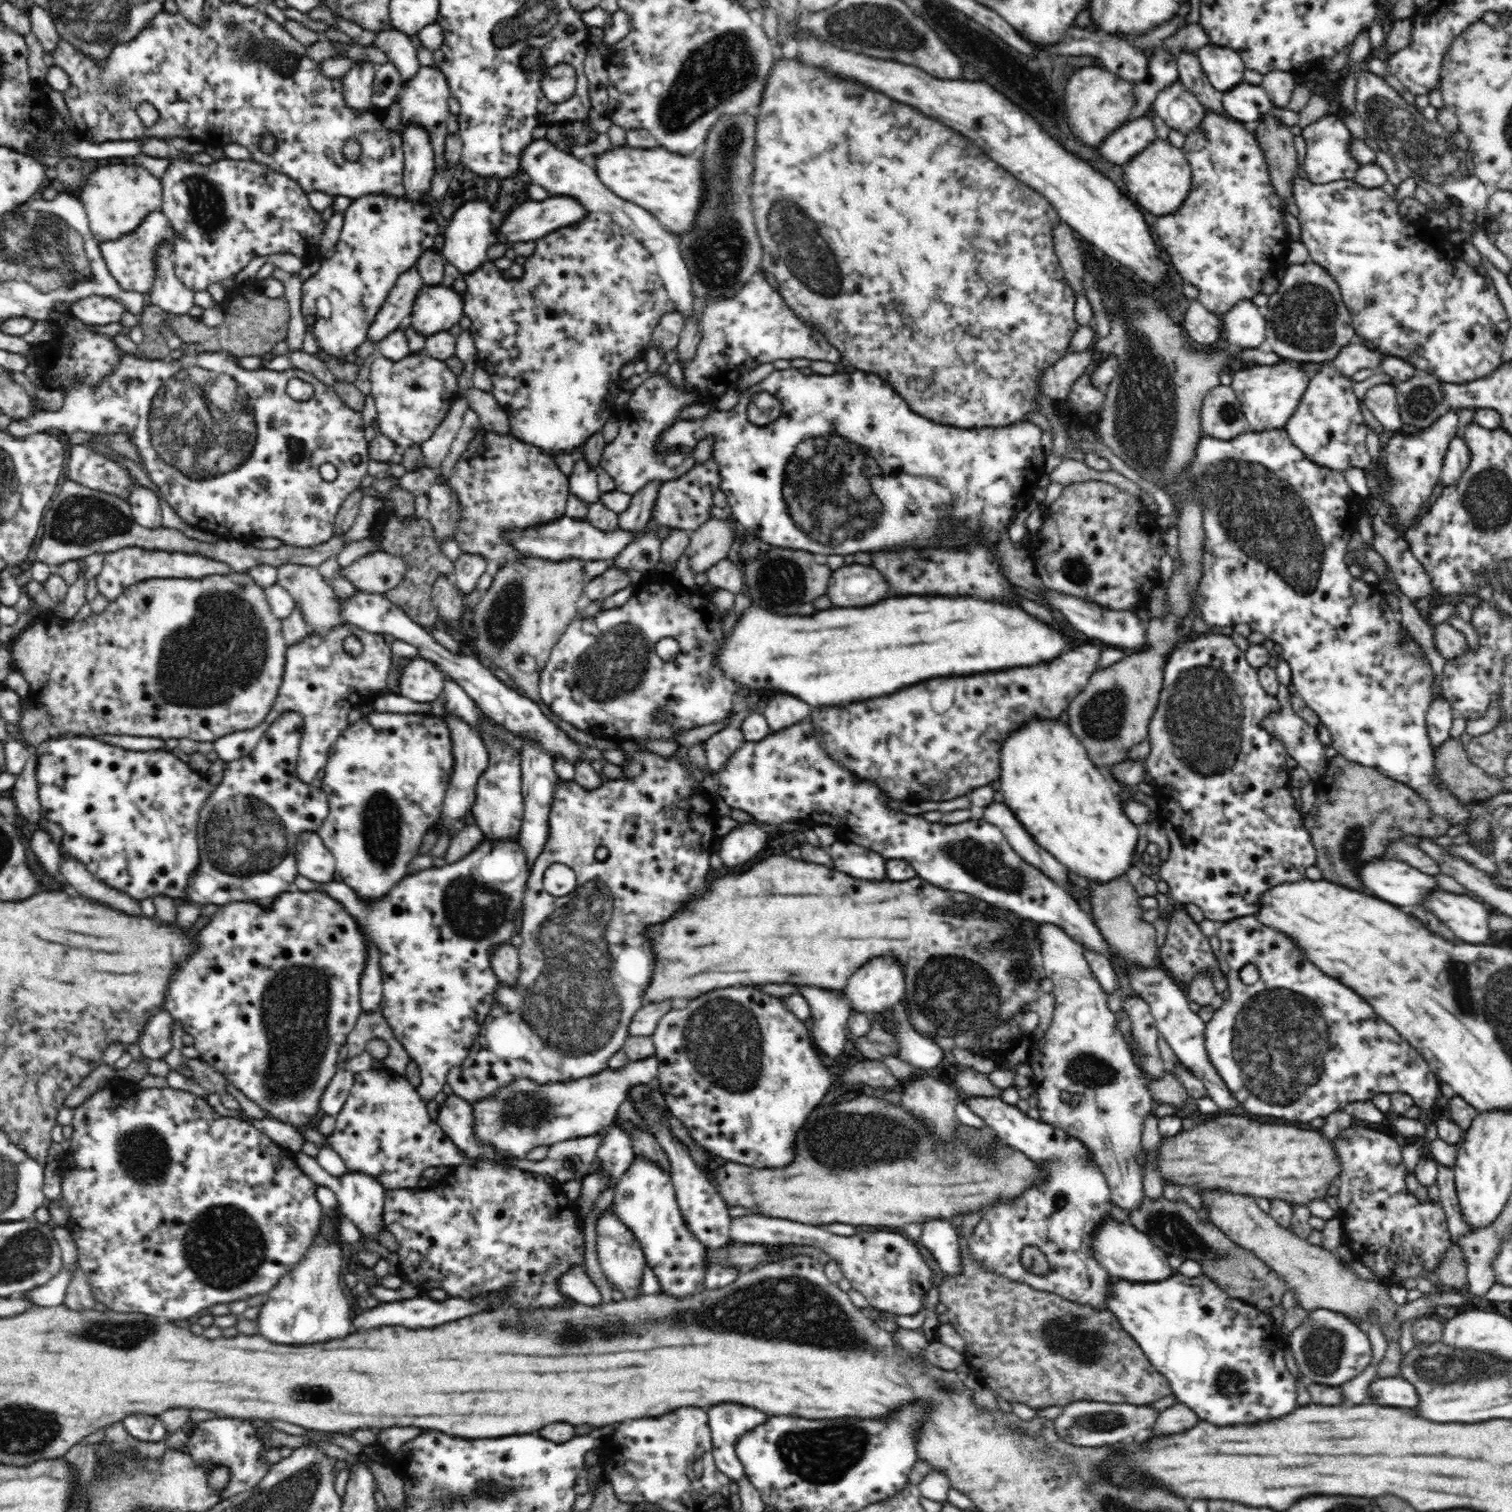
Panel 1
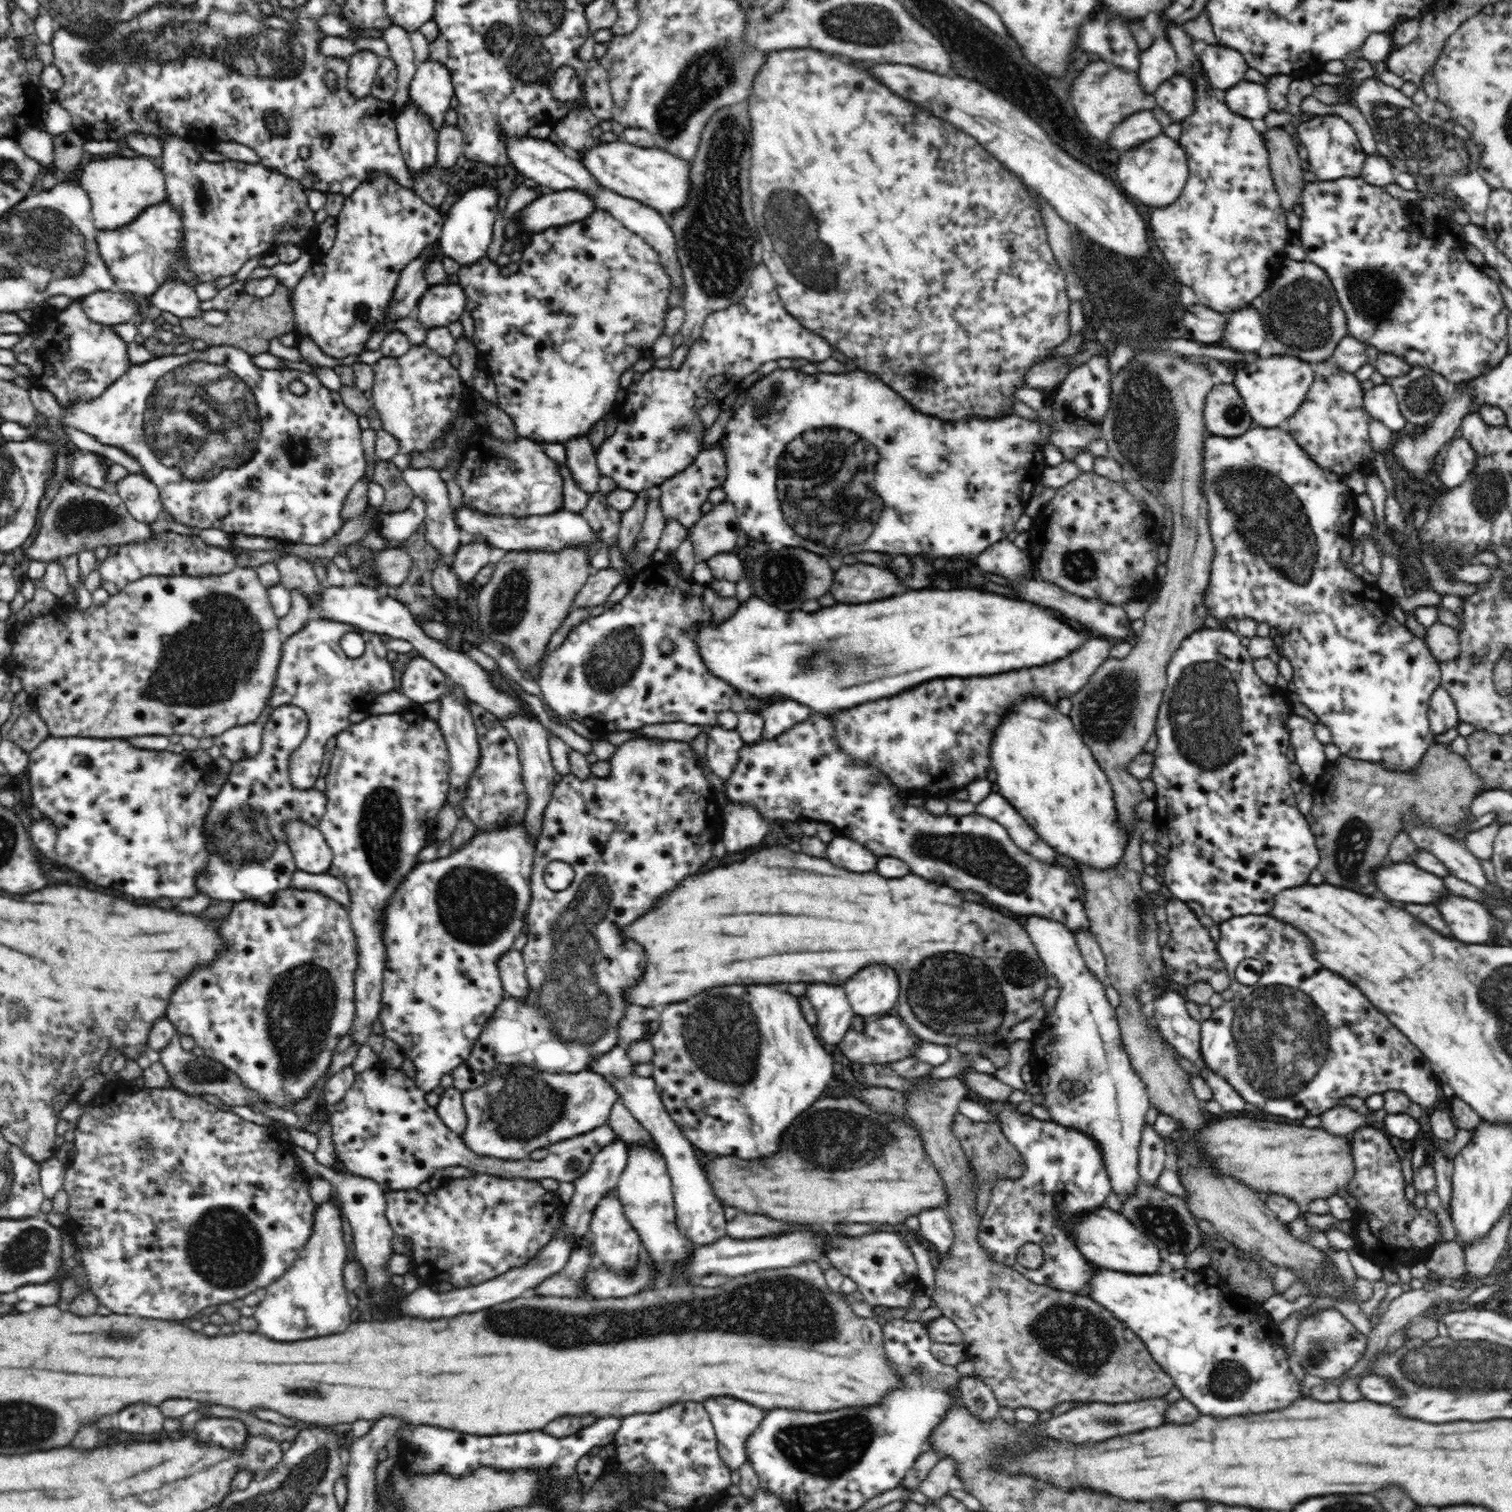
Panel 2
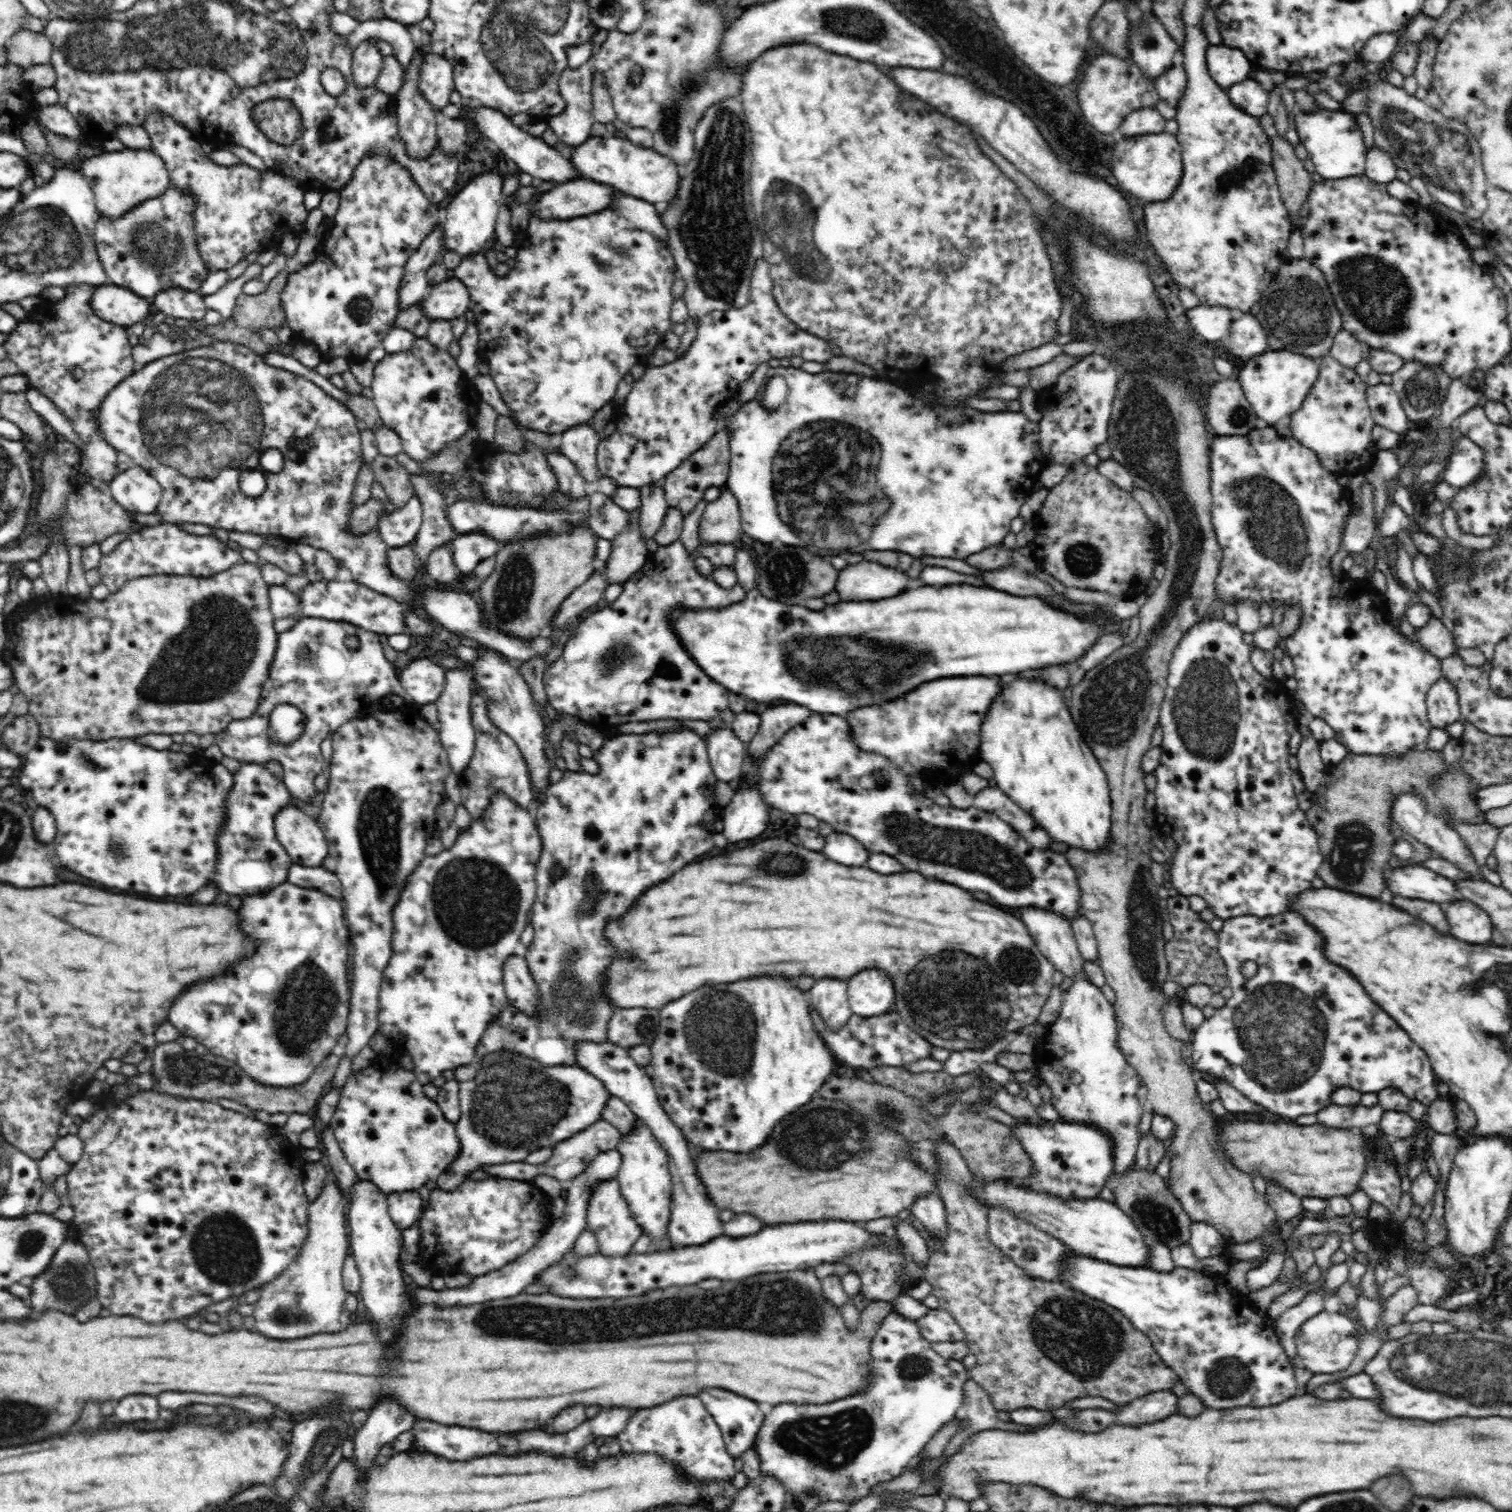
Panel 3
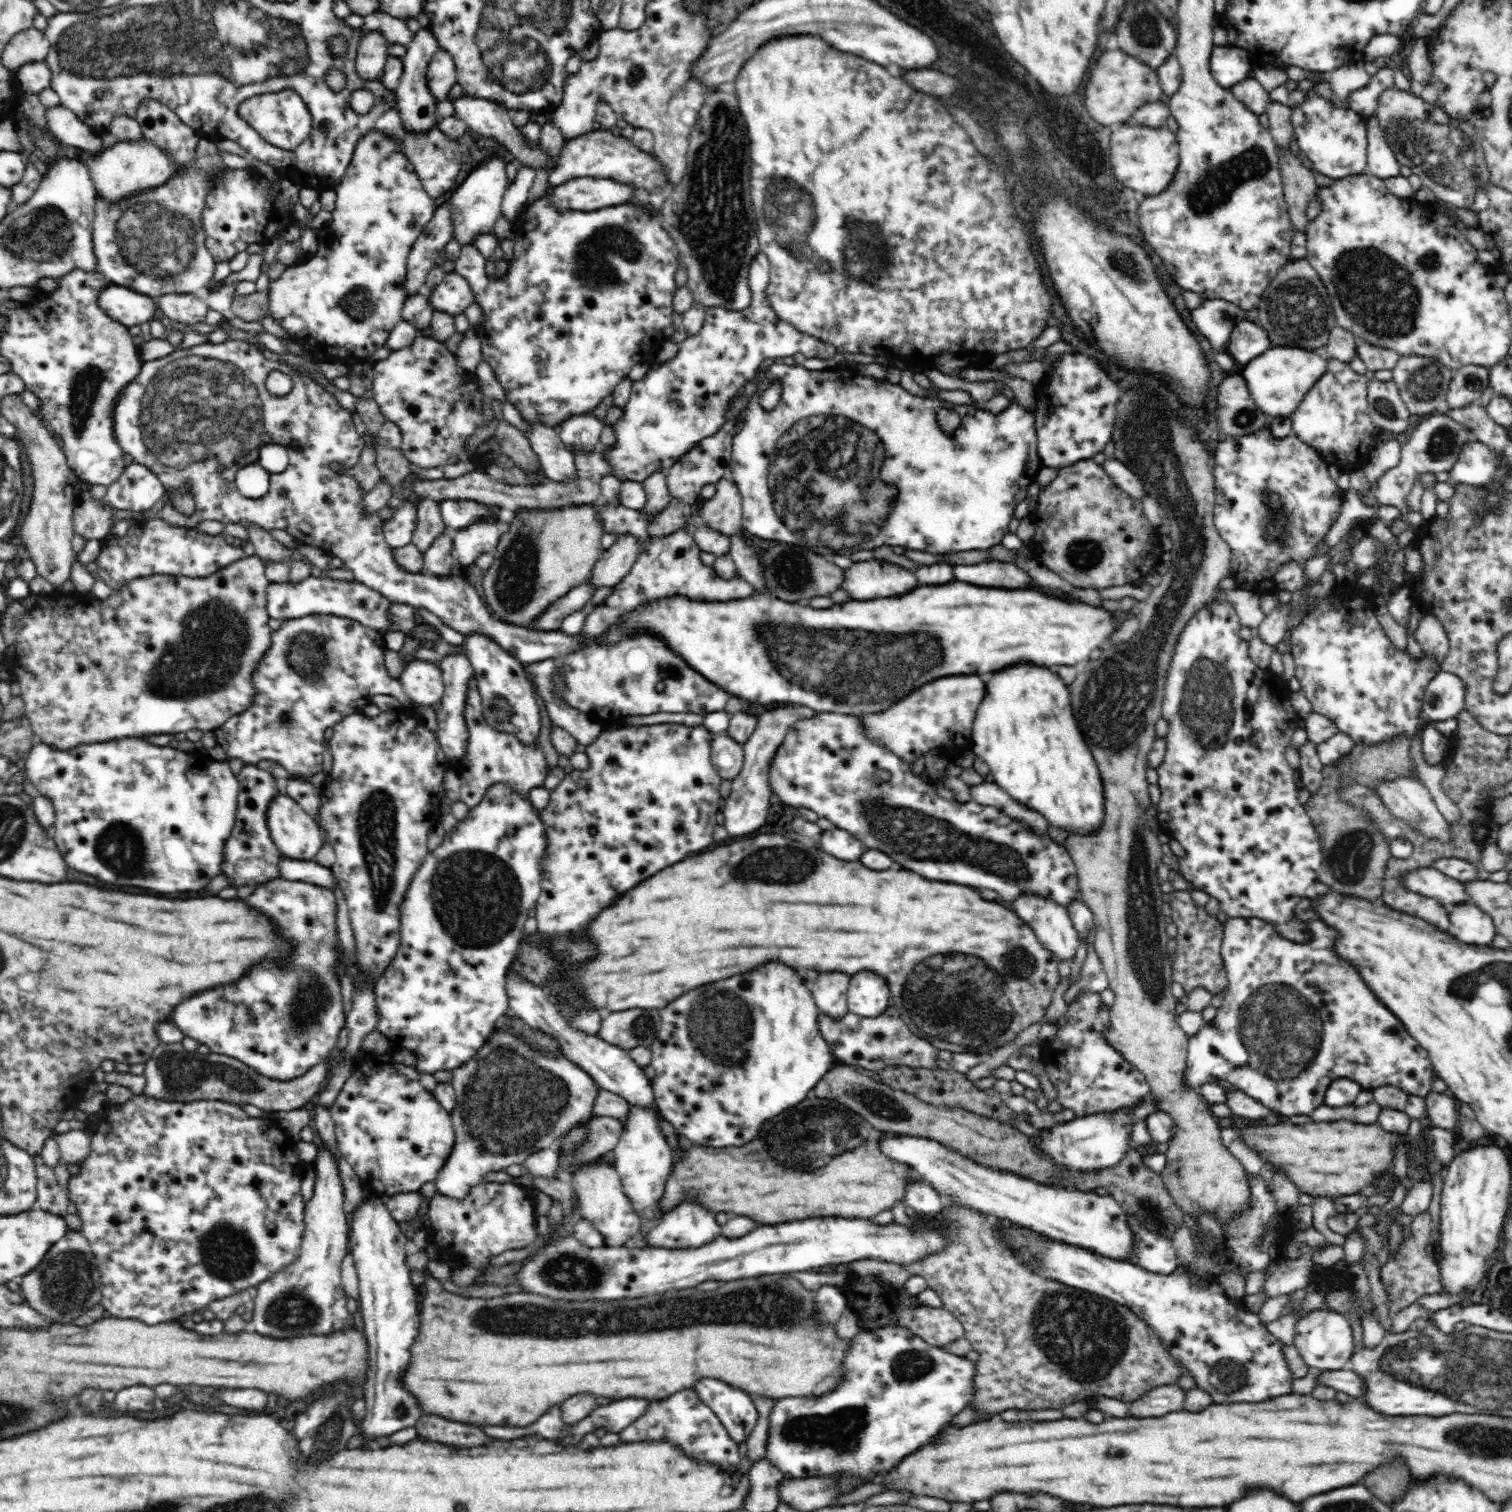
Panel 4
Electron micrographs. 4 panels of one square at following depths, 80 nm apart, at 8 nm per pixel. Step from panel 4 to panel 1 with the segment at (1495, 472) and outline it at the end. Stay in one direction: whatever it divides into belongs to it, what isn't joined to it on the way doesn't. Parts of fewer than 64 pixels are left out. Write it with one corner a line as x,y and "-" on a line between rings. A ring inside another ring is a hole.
1458,435
1448,445
1439,480
1441,480
1444,486
1455,485
1465,468
1469,465
1469,462
1469,448
1462,436

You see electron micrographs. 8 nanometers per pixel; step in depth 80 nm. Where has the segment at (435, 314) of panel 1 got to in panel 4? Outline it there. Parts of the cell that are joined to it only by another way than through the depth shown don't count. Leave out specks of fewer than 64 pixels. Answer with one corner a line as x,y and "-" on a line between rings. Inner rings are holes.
452,271
429,293
429,298
434,310
455,315
463,313
474,302
474,292
466,278

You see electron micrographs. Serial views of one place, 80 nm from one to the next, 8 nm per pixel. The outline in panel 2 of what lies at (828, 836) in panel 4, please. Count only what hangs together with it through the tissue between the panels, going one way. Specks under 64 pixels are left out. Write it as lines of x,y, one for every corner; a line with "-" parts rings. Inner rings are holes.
836,836
827,844
826,856
838,868
850,872
874,872
878,858
858,842
845,836

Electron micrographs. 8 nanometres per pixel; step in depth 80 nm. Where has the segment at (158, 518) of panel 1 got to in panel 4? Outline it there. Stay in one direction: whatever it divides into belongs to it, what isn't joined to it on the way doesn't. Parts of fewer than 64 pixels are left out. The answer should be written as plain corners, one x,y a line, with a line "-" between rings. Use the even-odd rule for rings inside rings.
132,463
124,469
116,482
107,486
104,500
118,510
143,512
150,510
165,492
156,473
147,466

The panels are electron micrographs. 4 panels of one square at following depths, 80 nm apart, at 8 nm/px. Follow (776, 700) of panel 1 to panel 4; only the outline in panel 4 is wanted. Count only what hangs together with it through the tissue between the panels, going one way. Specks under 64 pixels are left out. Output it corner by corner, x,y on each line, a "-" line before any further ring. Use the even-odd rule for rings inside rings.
807,706
796,708
776,708
772,712
764,712
758,718
758,724
752,736
743,744
744,763
743,768
736,778
731,780
731,793
725,800
723,807
724,828
729,836
746,836
756,832
760,826
766,824
768,808
770,808
771,786
769,773
772,770
772,758
775,758
776,750
779,749
786,733
802,719
812,718
817,712

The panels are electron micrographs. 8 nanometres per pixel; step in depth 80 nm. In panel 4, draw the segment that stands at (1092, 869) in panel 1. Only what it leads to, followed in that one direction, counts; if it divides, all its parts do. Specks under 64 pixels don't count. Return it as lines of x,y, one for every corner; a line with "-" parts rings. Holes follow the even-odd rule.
1026,663
1020,664
1020,666
1006,668
1002,671
992,672
988,674
988,678
986,678
984,683
986,683
987,694
985,695
983,704
978,706
976,718
972,722
971,750
990,767
990,773
995,778
993,782
1006,792
1009,792
1009,795
1020,804
1040,813
1050,826
1062,828
1062,830
1066,830
1068,833
1077,832
1077,834
1092,834
1094,830
1098,830
1100,824
1102,824
1102,820
1104,820
1103,780
1100,777
1101,773
1099,772
1095,758
1092,756
1086,741
1083,739
1082,733
1078,728
1077,720
1074,718
1070,690
1064,686
1060,675
1052,672
1052,670
1048,670
1048,668
1038,668
1036,665
1032,666
1032,664

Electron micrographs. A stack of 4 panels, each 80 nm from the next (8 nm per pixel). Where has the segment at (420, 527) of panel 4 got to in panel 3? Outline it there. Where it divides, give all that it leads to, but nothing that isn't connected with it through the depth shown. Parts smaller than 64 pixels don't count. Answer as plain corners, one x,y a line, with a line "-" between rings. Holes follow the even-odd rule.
409,473
415,495
422,503
422,522
418,534
413,541
413,547
417,558
426,561
430,552
444,546
450,545
456,532
450,524
450,519
446,517
446,497
440,491
441,479
438,474
428,473
412,474

